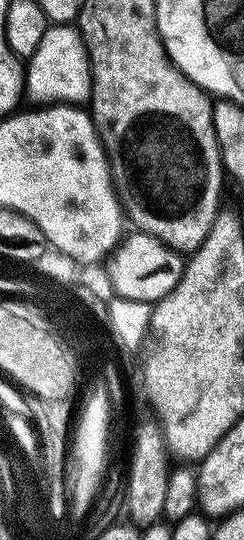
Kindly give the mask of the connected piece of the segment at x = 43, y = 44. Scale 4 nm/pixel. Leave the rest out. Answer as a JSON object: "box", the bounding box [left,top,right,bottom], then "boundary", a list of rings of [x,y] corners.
{"box":[25,24,93,106],"boundary":[[[53,24],[43,34],[39,46],[33,56],[28,57],[27,71],[25,73],[25,92],[37,106],[54,106],[66,104],[68,106],[81,106],[90,99],[93,91],[93,69],[89,66],[89,55],[80,31],[69,24]]]}

